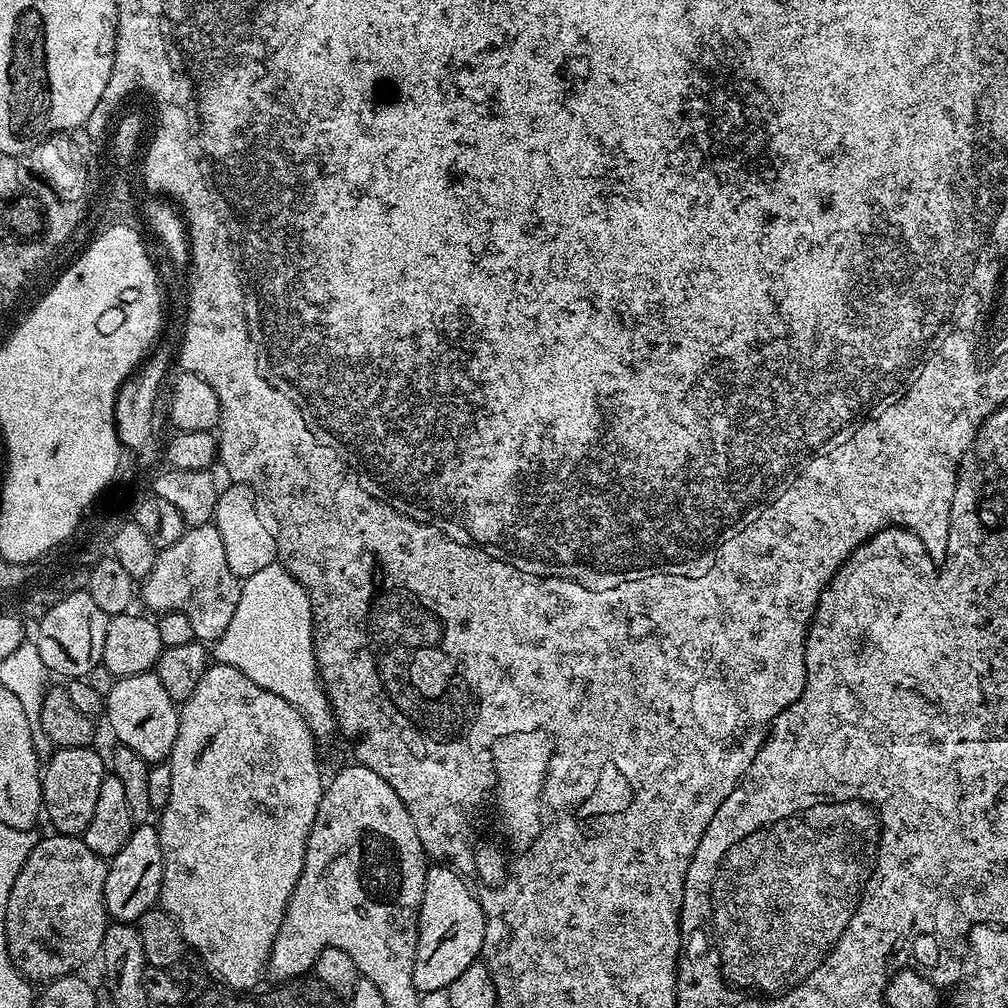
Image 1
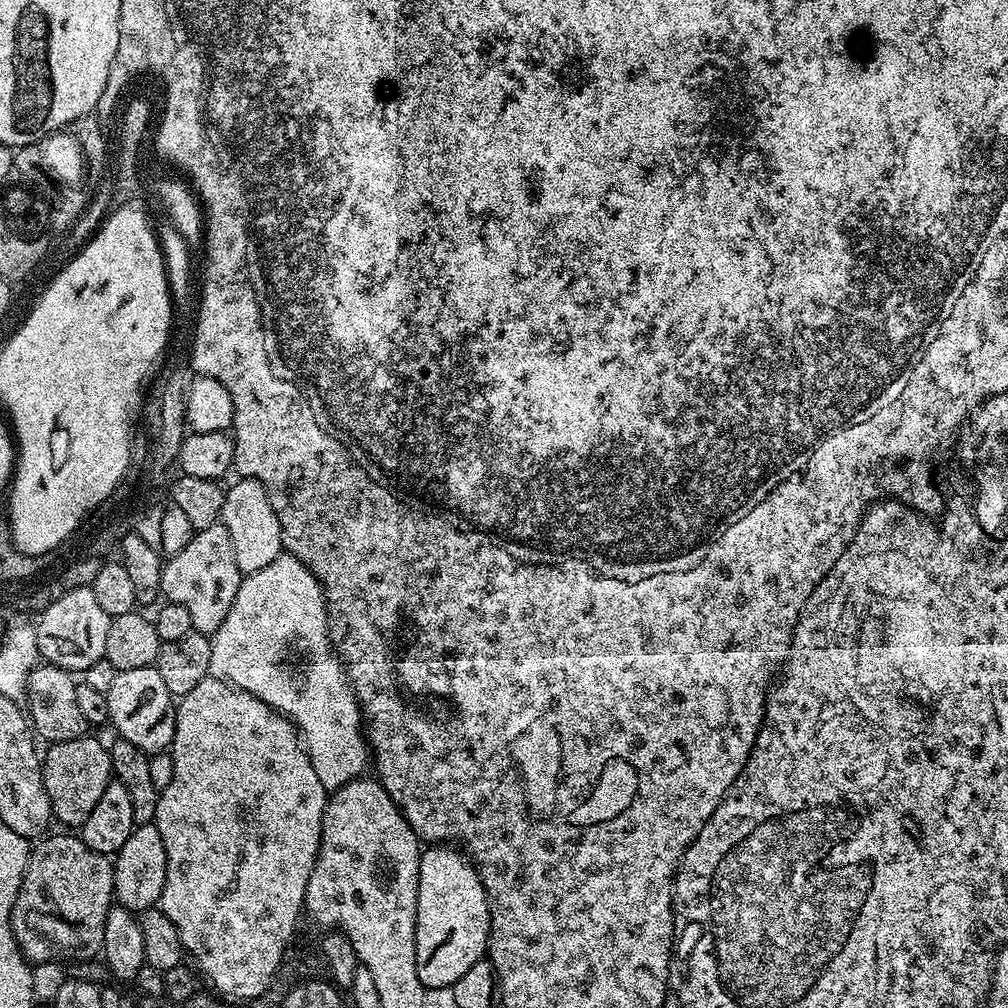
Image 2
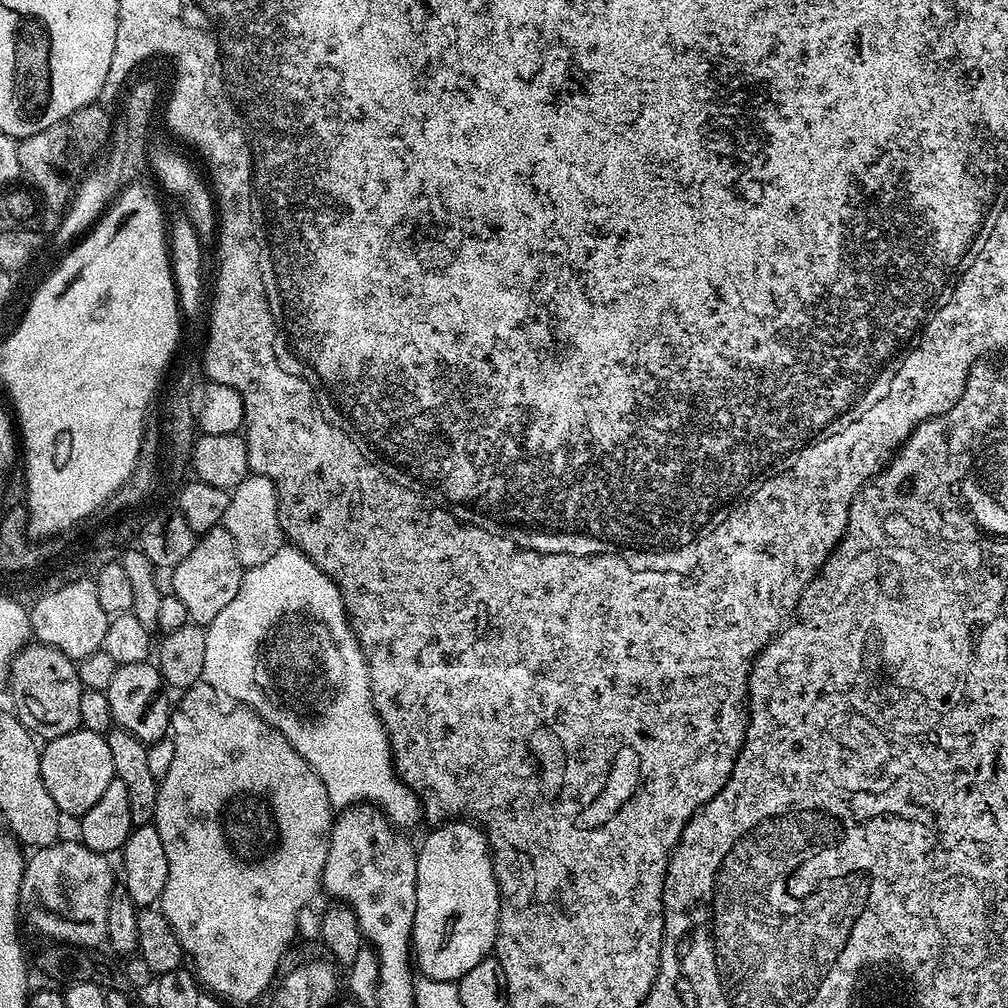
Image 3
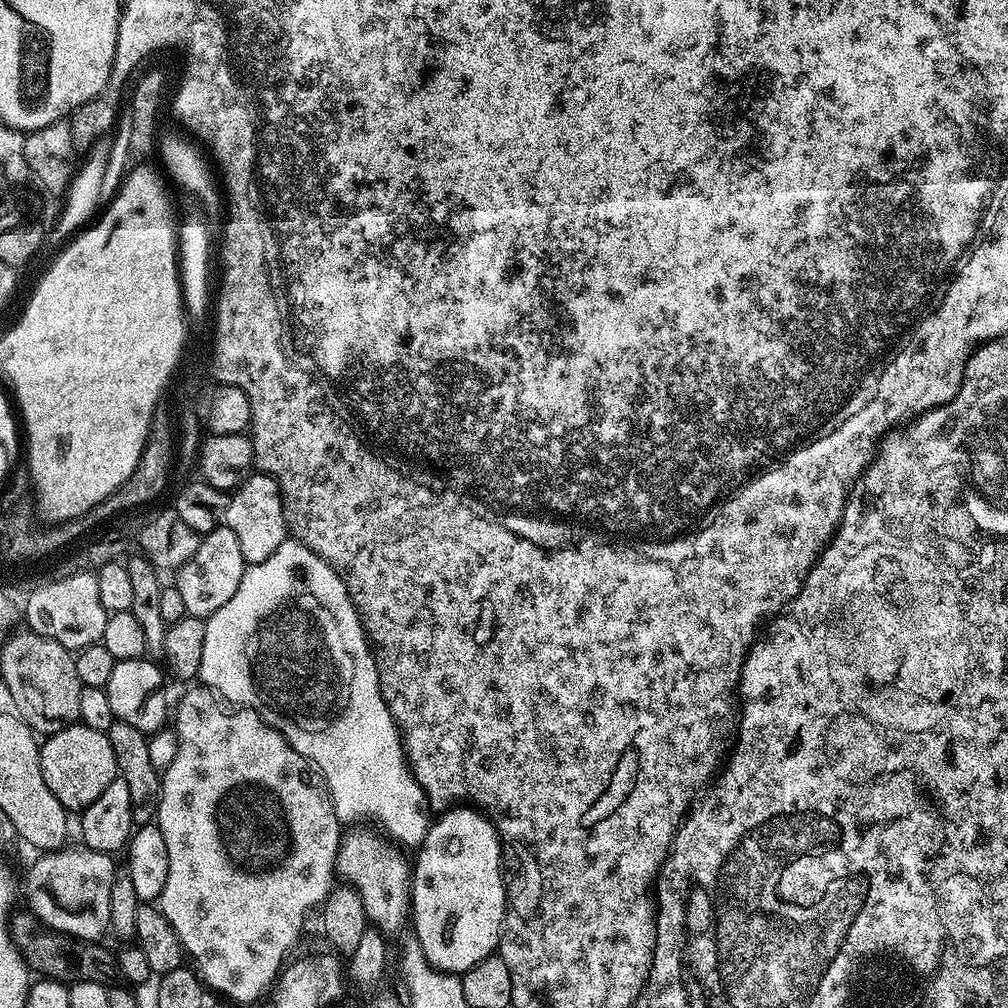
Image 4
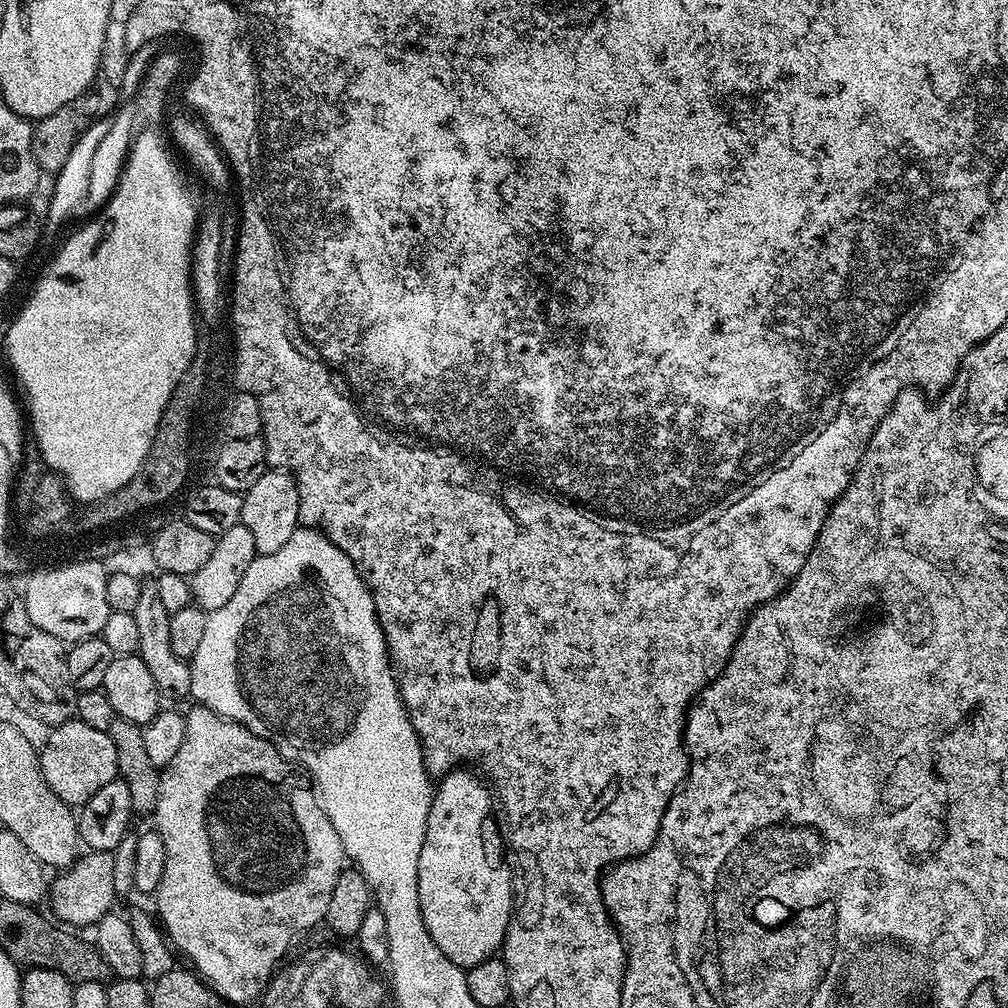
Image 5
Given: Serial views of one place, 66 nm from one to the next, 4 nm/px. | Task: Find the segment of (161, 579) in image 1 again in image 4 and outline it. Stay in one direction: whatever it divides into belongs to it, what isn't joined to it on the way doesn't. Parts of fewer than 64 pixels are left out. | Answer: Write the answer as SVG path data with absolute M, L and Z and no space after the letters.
M221 526L213 532L203 533L194 558L175 573L174 586L182 594L182 602L186 602L187 615L207 618L222 610L222 606L226 606L226 602L234 598L238 582L244 580L245 571L242 546L238 544L234 530Z

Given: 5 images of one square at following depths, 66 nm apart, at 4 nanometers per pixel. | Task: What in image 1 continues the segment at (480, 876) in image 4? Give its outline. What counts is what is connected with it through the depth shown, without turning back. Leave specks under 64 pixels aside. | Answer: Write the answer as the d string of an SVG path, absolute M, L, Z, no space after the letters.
M447 866L429 867L414 958L414 986L420 993L445 991L466 966L477 963L484 951L484 922L480 899L469 881Z

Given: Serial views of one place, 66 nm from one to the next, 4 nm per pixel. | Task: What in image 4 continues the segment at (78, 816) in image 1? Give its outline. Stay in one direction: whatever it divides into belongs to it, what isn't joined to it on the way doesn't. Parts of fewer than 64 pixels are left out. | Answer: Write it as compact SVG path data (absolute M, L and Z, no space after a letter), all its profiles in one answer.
M82 723L71 724L51 733L48 741L40 744L40 769L42 778L46 778L46 786L50 786L50 794L62 802L69 813L80 814L84 809L118 778L114 749L110 746L110 738L106 732L90 730L90 726Z

